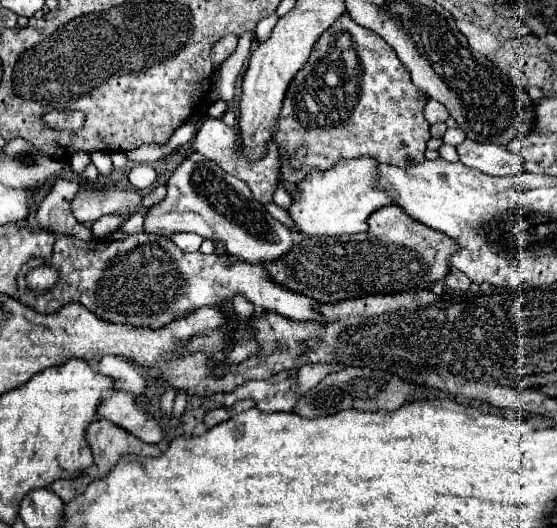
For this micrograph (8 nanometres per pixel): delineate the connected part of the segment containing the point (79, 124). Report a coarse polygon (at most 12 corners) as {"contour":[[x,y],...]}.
{"contour":[[51,112],[45,120],[55,130],[83,128],[79,112]]}

